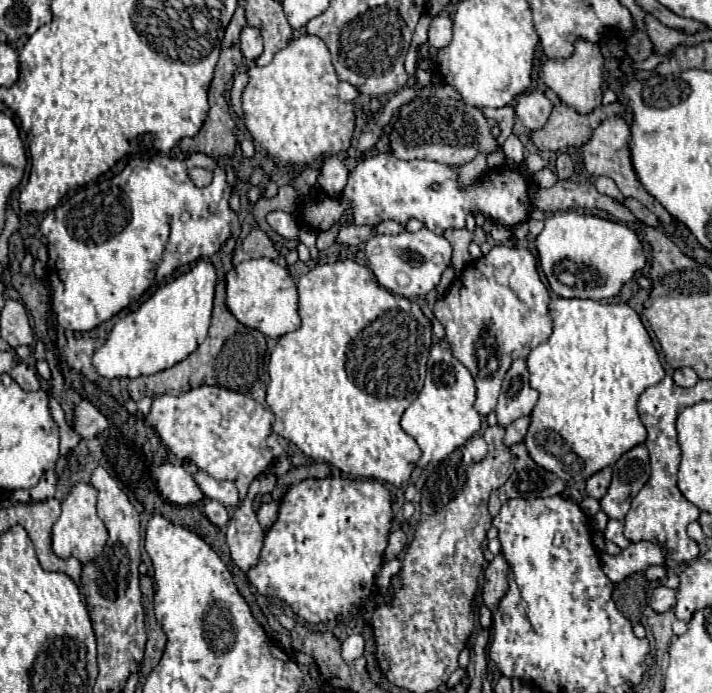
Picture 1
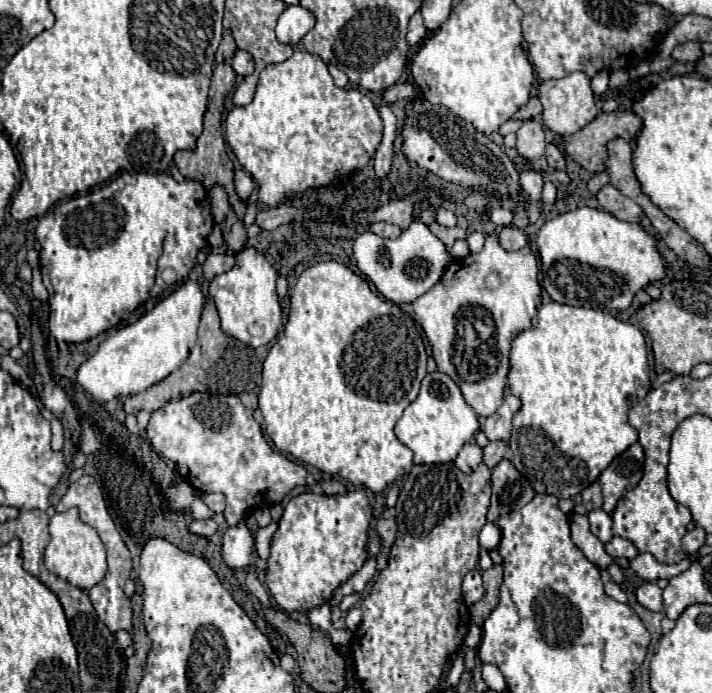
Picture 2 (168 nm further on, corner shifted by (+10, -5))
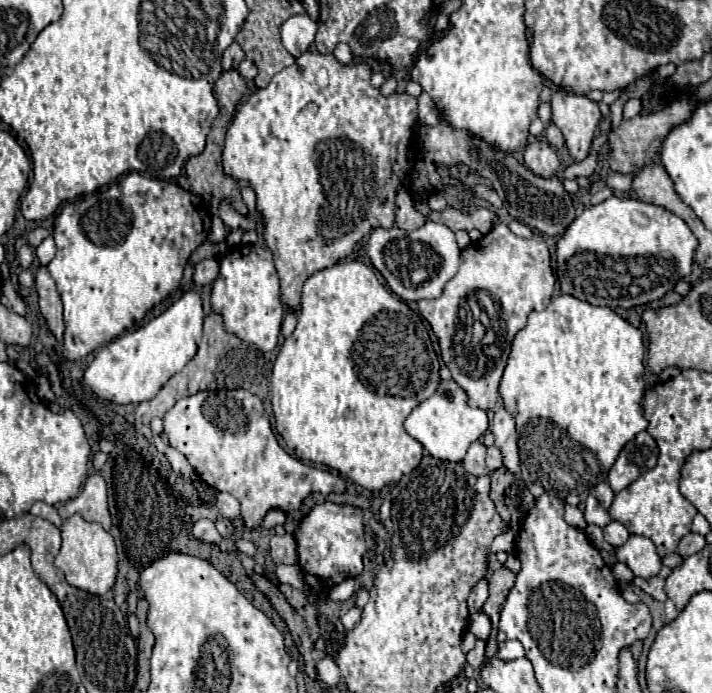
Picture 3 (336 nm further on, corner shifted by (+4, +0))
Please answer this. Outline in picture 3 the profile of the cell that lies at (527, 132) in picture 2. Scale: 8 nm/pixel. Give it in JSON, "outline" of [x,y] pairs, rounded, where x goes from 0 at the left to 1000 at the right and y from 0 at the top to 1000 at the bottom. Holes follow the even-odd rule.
{"outline":[[[747,202],[736,214],[736,237],[758,257],[781,257],[787,248],[787,234],[778,214],[761,202]]]}

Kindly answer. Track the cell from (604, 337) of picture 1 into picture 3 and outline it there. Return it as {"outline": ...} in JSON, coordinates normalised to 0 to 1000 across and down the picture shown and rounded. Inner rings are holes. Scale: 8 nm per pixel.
{"outline":[[[787,424],[781,427],[761,450],[744,450],[742,456],[742,468],[722,485],[719,491],[719,505],[713,514],[713,525],[702,551],[702,574],[708,580],[708,589],[722,600],[725,606],[725,620],[728,620],[728,646],[730,646],[730,672],[733,672],[733,693],[742,701],[742,707],[747,710],[750,719],[770,713],[770,716],[781,716],[781,719],[795,719],[798,713],[817,713],[817,710],[829,710],[837,698],[851,696],[851,687],[860,675],[860,670],[868,661],[868,652],[874,649],[874,644],[890,632],[890,626],[907,620],[910,606],[904,603],[904,563],[907,563],[907,534],[904,534],[904,496],[902,496],[902,479],[896,473],[890,473],[888,468],[882,468],[879,462],[874,462],[862,447],[857,444],[843,444],[843,442],[831,442],[826,436],[817,436],[801,424]]]}

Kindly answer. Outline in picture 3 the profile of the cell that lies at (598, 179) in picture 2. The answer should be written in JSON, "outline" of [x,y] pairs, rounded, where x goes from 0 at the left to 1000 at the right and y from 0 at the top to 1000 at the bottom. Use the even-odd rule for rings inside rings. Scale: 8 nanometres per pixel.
{"outline":[[[862,251],[851,260],[851,266],[865,277],[865,280],[876,280],[876,277],[885,277],[888,271],[888,257],[885,254],[876,254],[876,251]]]}

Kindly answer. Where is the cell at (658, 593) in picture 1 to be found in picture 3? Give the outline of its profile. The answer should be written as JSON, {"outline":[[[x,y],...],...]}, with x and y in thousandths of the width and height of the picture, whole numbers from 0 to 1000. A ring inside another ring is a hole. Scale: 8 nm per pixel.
{"outline":[[[916,831],[916,834],[890,834],[890,843],[896,848],[902,848],[907,857],[913,857],[916,863],[933,869],[938,860],[933,854],[933,837],[927,831]]]}

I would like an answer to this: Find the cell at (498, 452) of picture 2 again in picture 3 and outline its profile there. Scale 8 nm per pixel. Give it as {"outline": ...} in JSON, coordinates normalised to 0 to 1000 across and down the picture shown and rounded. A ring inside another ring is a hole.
{"outline":[[[688,644],[688,646],[685,646],[683,672],[685,672],[685,678],[699,678],[699,675],[705,675],[705,655],[702,655],[702,649],[699,649],[697,644]]]}

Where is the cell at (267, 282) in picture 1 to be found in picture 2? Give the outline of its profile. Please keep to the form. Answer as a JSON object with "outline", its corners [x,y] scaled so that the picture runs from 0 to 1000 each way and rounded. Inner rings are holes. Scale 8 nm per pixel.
{"outline":[[[357,356],[334,365],[334,380],[298,403],[295,429],[303,437],[312,478],[354,501],[376,498],[396,472],[396,443],[388,426],[388,388]]]}

